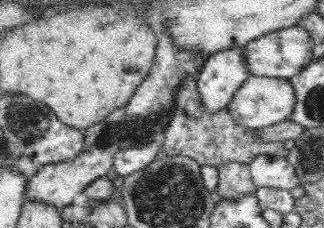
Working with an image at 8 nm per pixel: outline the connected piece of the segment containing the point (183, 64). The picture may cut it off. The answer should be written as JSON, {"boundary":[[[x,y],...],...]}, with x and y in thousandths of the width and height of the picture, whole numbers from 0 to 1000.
{"boundary":[[[503,114],[497,154],[491,154],[481,259],[475,259],[463,329],[441,355],[441,368],[432,368],[429,386],[420,386],[420,404],[407,434],[395,439],[395,456],[380,474],[358,474],[358,487],[346,491],[324,526],[265,566],[265,632],[241,693],[222,702],[222,711],[127,728],[117,754],[90,789],[83,842],[74,851],[80,855],[80,877],[148,886],[185,917],[213,908],[222,895],[222,877],[241,851],[259,846],[278,807],[349,763],[349,693],[373,654],[457,632],[500,632],[509,614],[509,579],[519,570],[519,548],[534,526],[534,496],[546,491],[552,399],[590,338],[617,338],[617,316],[639,281],[645,246],[642,228],[617,215],[559,211],[534,175],[525,118]]]}

